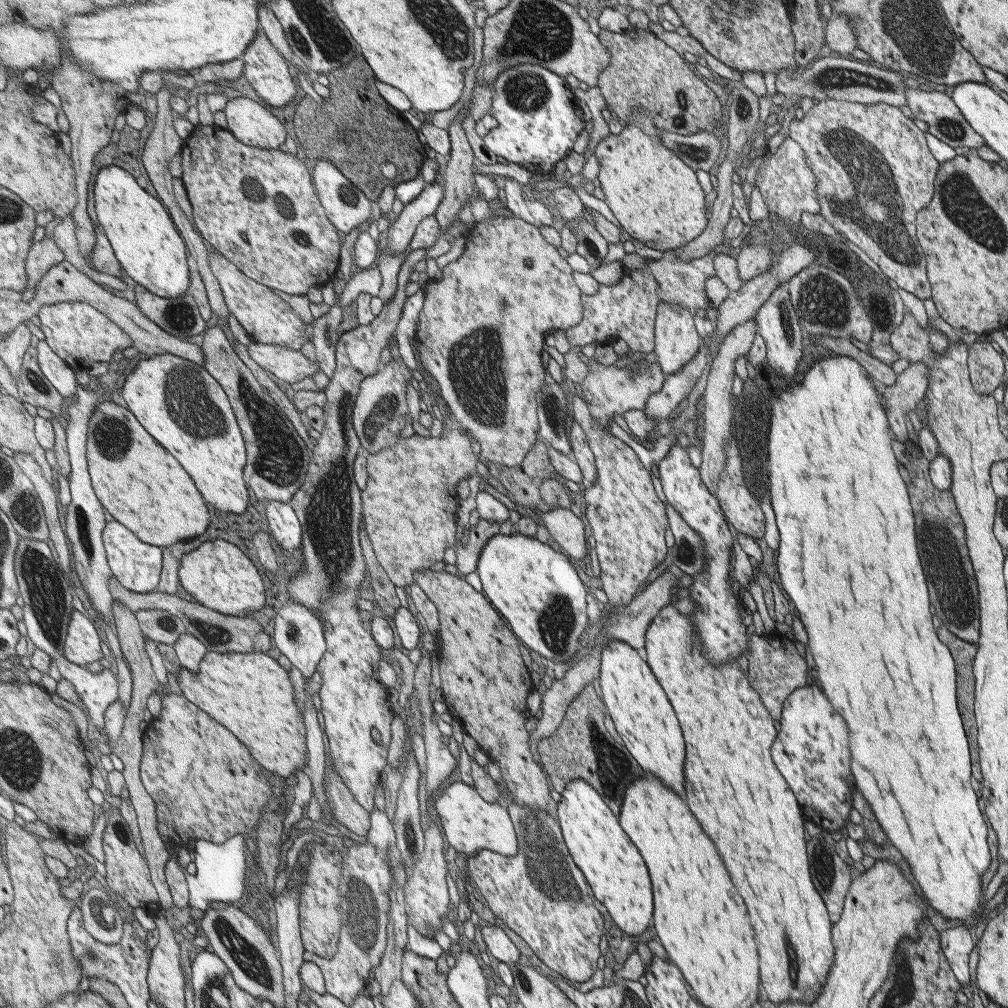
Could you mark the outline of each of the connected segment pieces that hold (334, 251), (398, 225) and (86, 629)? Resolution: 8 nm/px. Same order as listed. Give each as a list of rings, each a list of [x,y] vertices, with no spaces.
[[[216,124],[197,126],[187,138],[181,155],[184,166],[181,179],[195,214],[196,228],[247,276],[295,295],[305,295],[311,286],[321,287],[334,278],[341,262],[343,234],[329,222],[315,188],[314,175],[301,158],[280,149],[248,145]]]
[[[430,181],[417,199],[404,206],[398,219],[381,237],[378,262],[385,252],[403,254],[408,250],[419,223],[428,216],[436,215],[439,205],[444,202],[445,191],[445,185]]]
[[[75,611],[63,647],[67,660],[82,667],[101,660],[104,658],[101,641],[104,639],[98,624]]]

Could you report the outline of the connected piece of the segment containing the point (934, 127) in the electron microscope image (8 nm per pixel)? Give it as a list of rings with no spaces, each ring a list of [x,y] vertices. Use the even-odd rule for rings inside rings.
[[[906,87],[904,90],[906,106],[911,114],[919,120],[927,133],[941,140],[951,148],[960,146],[964,151],[973,151],[984,144],[984,140],[969,126],[969,123],[963,118],[956,104],[951,100],[948,92],[923,91],[922,88],[911,89]]]

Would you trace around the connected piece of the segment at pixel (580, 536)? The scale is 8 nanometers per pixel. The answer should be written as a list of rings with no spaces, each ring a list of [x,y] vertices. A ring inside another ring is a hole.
[[[563,507],[547,511],[543,517],[544,526],[550,536],[571,558],[583,558],[588,549],[583,532],[583,523],[569,509]]]

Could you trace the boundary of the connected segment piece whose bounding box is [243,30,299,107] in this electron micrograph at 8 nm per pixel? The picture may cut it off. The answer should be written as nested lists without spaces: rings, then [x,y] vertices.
[[[261,30],[244,55],[243,75],[258,96],[273,107],[289,104],[299,92],[299,86],[289,74],[289,66],[279,51]]]

